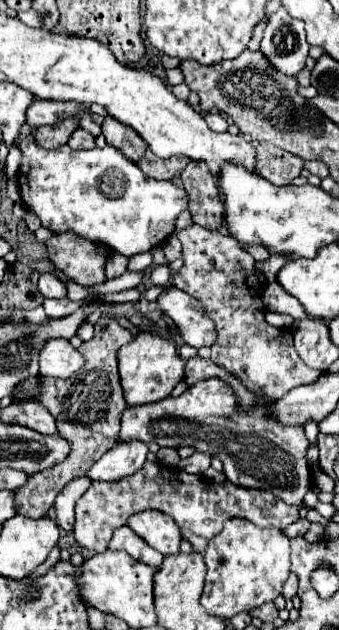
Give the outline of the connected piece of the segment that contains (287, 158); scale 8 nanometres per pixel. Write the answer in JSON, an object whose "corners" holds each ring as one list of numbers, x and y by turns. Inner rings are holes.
{"corners":[[261,142,257,146,257,174,273,182,275,186,291,184,293,178,297,178,303,170,303,164,305,162,301,158,295,158,293,154,269,142]]}

